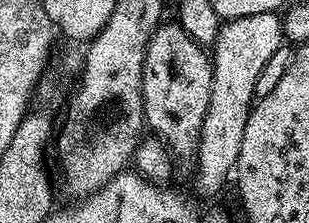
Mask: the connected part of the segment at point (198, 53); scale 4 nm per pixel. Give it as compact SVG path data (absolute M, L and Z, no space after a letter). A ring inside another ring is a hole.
M158 24L145 48L141 76L145 124L169 146L169 152L178 162L192 162L197 156L203 119L211 103L213 63L210 54L181 25L165 24Z

